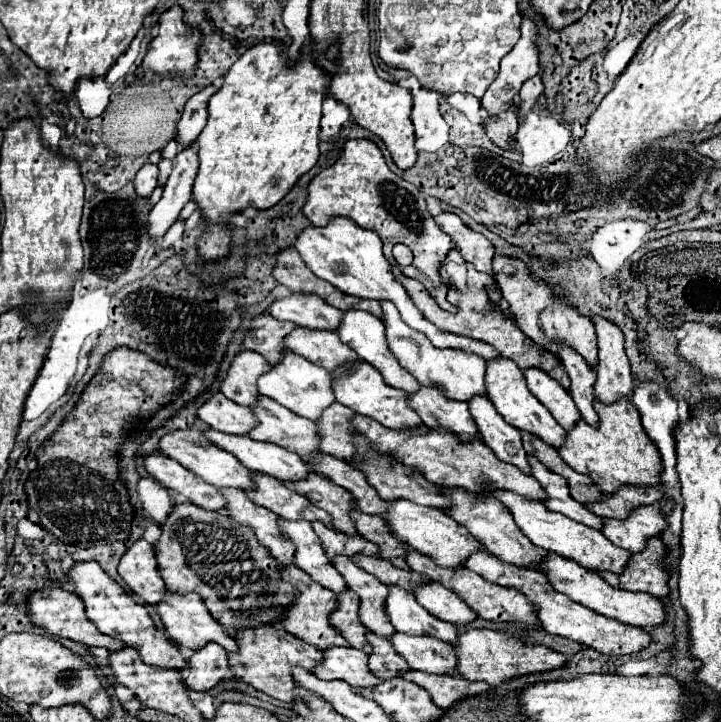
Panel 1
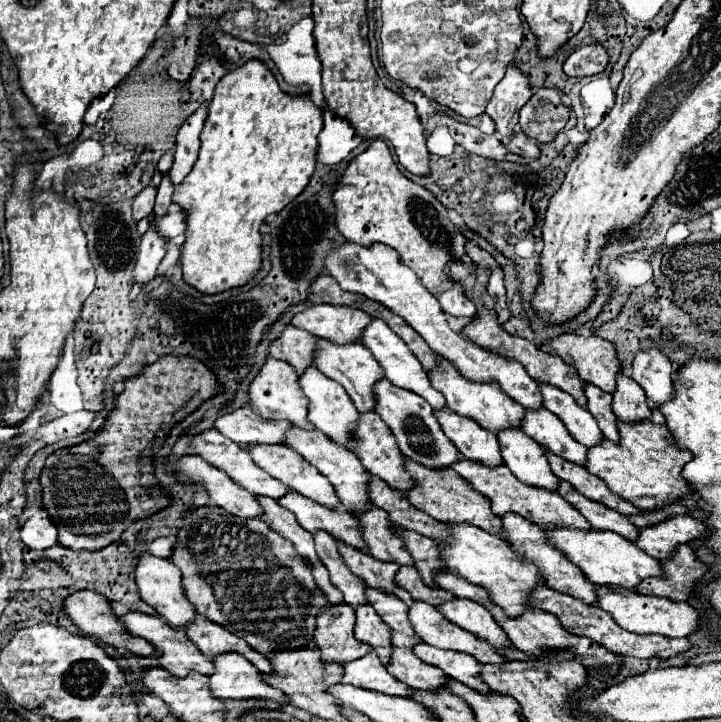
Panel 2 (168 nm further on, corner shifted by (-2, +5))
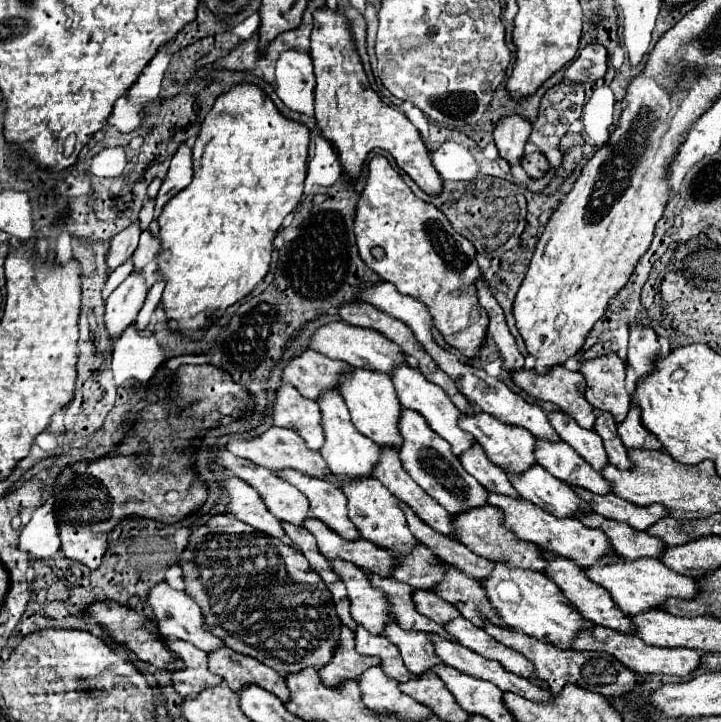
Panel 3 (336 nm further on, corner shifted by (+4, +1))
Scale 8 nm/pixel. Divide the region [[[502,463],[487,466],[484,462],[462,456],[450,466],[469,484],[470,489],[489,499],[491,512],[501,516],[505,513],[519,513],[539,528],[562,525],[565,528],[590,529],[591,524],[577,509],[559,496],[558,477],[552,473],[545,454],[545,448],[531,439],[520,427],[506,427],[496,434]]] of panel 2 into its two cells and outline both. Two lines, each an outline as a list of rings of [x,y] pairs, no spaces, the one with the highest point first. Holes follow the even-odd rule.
[[[506,427],[496,436],[502,462],[519,481],[552,491],[558,489],[558,477],[552,473],[542,445],[520,427]]]
[[[462,456],[450,467],[466,481],[466,484],[469,484],[470,489],[489,499],[491,512],[494,515],[501,516],[509,512],[519,513],[528,521],[536,523],[539,528],[557,525],[574,529],[591,528],[591,524],[586,521],[585,517],[582,517],[581,513],[578,513],[577,509],[574,509],[568,501],[561,498],[558,491],[522,483],[511,473],[511,469],[504,465],[504,462],[496,466],[487,466],[484,462]]]

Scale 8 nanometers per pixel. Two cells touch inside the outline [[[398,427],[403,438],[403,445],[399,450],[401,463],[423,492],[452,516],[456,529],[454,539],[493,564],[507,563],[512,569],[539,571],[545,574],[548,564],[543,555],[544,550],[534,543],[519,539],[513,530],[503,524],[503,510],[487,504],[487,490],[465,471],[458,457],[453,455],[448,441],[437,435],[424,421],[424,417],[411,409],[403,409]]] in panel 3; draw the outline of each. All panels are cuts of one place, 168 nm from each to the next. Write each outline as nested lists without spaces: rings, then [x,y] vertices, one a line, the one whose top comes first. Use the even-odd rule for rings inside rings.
[[[403,409],[398,427],[403,438],[403,445],[399,450],[400,460],[405,471],[423,492],[439,503],[449,515],[460,516],[470,509],[488,505],[487,490],[465,471],[458,457],[453,455],[448,441],[437,435],[424,421],[424,417],[411,409]]]
[[[484,505],[476,509],[470,509],[460,516],[452,516],[452,522],[456,529],[456,536],[464,547],[467,547],[481,557],[485,557],[488,561],[507,563],[512,569],[539,571],[545,574],[548,568],[546,557],[543,555],[544,550],[534,545],[519,539],[515,532],[503,524],[504,513],[499,507],[493,505]]]

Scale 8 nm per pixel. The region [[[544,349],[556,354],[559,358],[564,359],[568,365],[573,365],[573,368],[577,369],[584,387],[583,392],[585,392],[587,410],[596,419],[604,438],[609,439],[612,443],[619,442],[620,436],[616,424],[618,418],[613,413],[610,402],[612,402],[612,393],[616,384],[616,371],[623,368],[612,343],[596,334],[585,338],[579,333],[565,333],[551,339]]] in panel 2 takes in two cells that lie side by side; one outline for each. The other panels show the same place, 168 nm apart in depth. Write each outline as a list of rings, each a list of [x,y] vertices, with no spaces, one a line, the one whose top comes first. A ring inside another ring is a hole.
[[[565,333],[555,337],[555,339],[551,339],[544,349],[564,359],[568,365],[573,365],[573,368],[577,369],[582,382],[592,383],[597,385],[597,388],[602,389],[602,391],[613,393],[614,385],[616,384],[616,371],[623,368],[611,342],[596,334],[585,338],[579,333]]]
[[[582,382],[582,385],[586,397],[586,408],[596,419],[604,438],[609,439],[612,443],[619,442],[620,436],[616,424],[618,418],[616,418],[610,405],[612,394],[598,389],[597,385],[592,383]]]

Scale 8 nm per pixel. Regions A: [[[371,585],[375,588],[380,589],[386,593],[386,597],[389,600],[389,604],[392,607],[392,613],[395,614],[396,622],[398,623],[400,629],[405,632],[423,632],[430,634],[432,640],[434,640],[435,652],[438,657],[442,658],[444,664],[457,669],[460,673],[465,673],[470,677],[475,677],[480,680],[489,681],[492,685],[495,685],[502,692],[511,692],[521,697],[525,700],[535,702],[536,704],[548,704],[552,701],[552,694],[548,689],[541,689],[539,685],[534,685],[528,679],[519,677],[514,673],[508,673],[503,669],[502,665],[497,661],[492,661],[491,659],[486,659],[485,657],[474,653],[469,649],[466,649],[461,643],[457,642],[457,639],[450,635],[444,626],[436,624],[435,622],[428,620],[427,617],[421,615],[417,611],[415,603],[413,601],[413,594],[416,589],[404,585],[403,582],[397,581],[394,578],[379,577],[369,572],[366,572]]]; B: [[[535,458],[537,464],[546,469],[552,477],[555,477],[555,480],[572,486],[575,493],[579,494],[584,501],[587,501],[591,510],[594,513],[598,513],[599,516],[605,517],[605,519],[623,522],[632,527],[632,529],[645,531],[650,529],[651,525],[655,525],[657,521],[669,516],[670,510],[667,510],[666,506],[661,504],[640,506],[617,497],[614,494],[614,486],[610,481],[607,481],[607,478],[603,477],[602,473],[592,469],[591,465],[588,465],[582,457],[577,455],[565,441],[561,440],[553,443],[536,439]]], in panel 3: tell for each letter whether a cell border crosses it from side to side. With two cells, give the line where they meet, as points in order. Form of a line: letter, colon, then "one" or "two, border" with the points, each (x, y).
A: two, border (430, 634), (434, 633), (456, 642)
B: two, border (572, 486), (584, 488), (587, 491), (600, 495), (613, 494)

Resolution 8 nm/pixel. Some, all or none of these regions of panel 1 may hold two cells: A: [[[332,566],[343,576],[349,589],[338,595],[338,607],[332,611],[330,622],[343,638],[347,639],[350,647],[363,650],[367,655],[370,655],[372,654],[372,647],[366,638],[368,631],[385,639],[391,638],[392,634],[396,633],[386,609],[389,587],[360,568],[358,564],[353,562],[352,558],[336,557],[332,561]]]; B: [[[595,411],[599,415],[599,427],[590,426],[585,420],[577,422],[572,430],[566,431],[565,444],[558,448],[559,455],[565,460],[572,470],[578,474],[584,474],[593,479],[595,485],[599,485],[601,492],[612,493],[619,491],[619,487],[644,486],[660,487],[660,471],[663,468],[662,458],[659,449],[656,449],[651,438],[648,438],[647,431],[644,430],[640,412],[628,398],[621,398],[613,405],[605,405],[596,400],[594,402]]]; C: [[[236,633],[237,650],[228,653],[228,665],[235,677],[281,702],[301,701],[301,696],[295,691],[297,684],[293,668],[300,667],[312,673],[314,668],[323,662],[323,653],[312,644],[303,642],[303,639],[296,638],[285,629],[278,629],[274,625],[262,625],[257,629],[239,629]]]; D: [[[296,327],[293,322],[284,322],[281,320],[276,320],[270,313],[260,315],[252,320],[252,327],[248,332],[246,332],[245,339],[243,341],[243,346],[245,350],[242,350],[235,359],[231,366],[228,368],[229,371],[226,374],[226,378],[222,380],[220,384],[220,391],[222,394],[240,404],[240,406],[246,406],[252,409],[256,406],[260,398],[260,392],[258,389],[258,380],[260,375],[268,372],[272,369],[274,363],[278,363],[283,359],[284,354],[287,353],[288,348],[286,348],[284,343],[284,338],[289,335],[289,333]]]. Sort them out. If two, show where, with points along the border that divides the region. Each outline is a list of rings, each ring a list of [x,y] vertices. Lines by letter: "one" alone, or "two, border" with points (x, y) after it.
A: two, border (349, 589), (352, 589), (358, 596), (359, 620), (368, 630)
B: one
C: one
D: two, border (245, 349), (258, 352), (271, 365)

